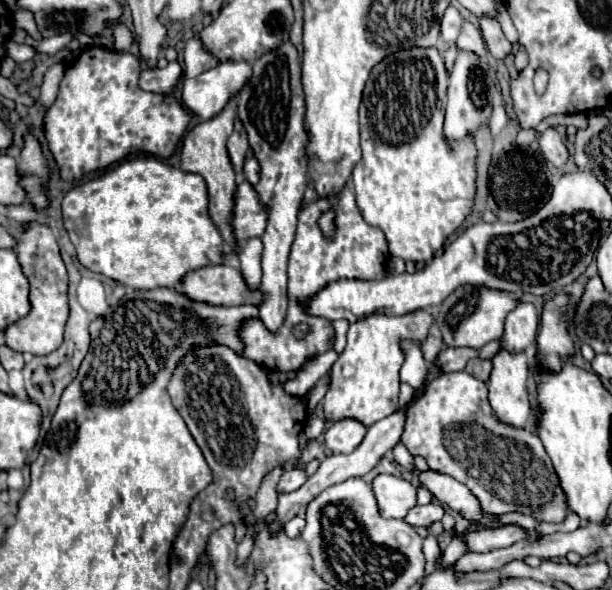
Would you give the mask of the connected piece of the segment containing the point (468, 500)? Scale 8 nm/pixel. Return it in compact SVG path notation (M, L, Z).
M424 470L424 472L418 472L418 478L420 478L420 486L428 488L440 504L450 506L454 512L458 512L466 520L472 520L486 528L504 526L498 520L498 516L484 512L480 508L480 502L476 500L476 496L462 482L454 480L452 476L446 476L436 470Z

